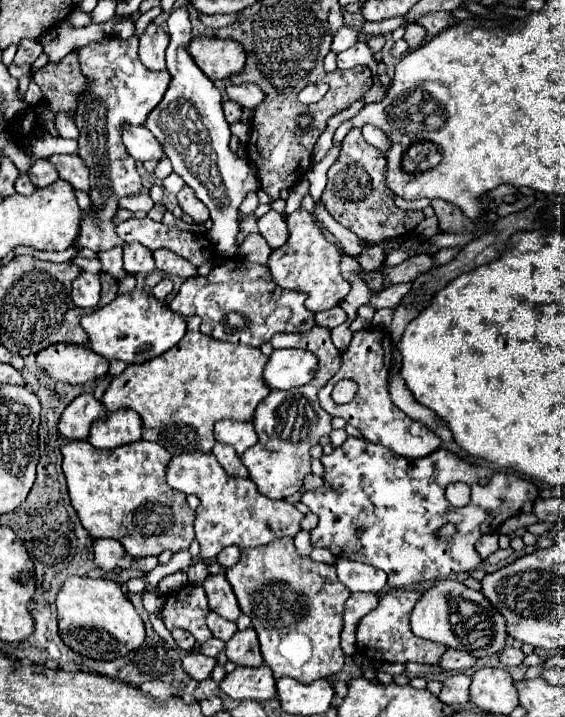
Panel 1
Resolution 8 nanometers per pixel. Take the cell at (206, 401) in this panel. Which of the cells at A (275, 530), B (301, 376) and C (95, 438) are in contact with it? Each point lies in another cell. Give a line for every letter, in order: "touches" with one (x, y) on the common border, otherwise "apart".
A: touches (191, 452)
B: touches (263, 376)
C: touches (133, 411)

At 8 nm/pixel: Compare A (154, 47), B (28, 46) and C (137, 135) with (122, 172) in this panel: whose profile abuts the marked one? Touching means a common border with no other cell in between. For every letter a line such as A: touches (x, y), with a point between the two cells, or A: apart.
A: touches (143, 63)
B: touches (40, 43)
C: touches (123, 142)

